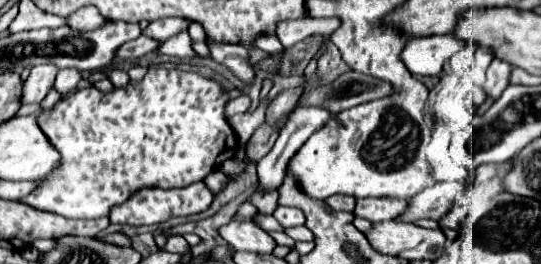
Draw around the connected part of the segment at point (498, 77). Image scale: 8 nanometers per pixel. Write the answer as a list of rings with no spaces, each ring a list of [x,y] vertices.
[[[493,59],[493,63],[487,69],[487,81],[483,85],[485,93],[495,101],[499,99],[499,95],[505,91],[505,87],[509,85],[509,75],[511,75],[511,67],[505,65],[503,61]]]

